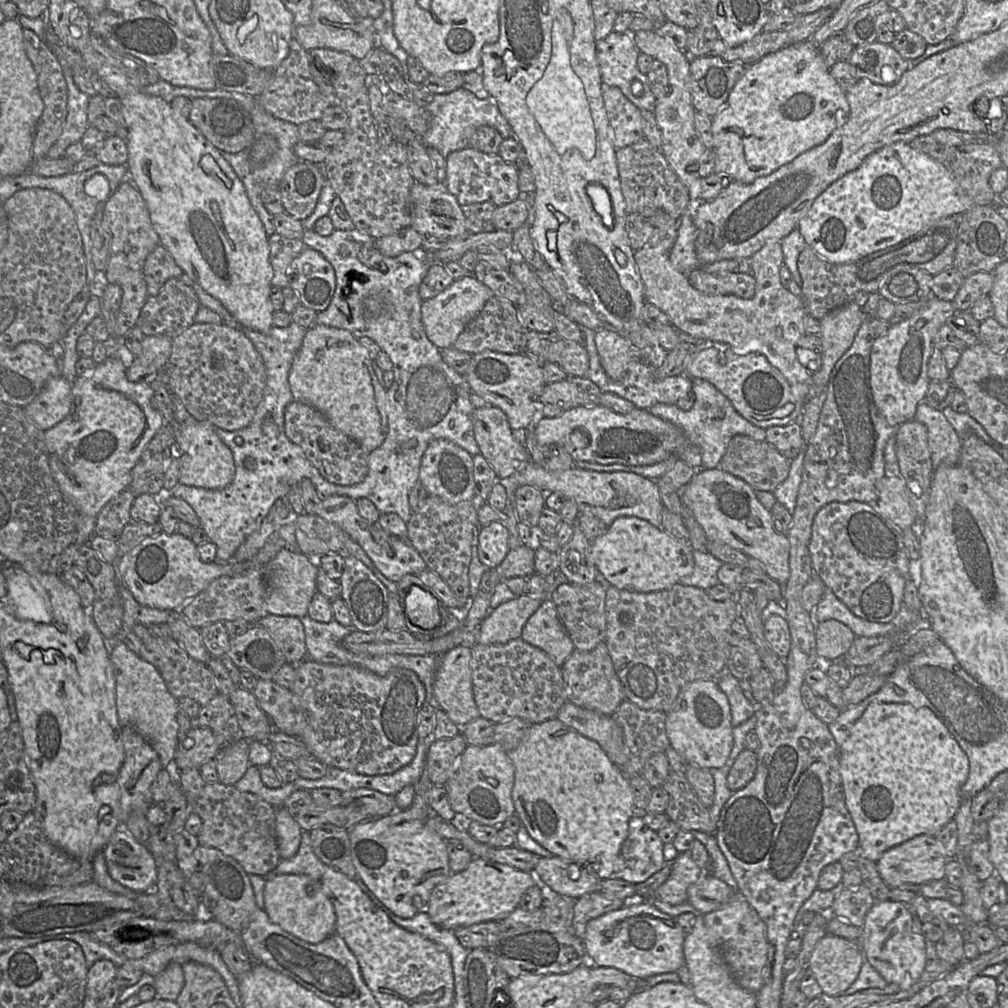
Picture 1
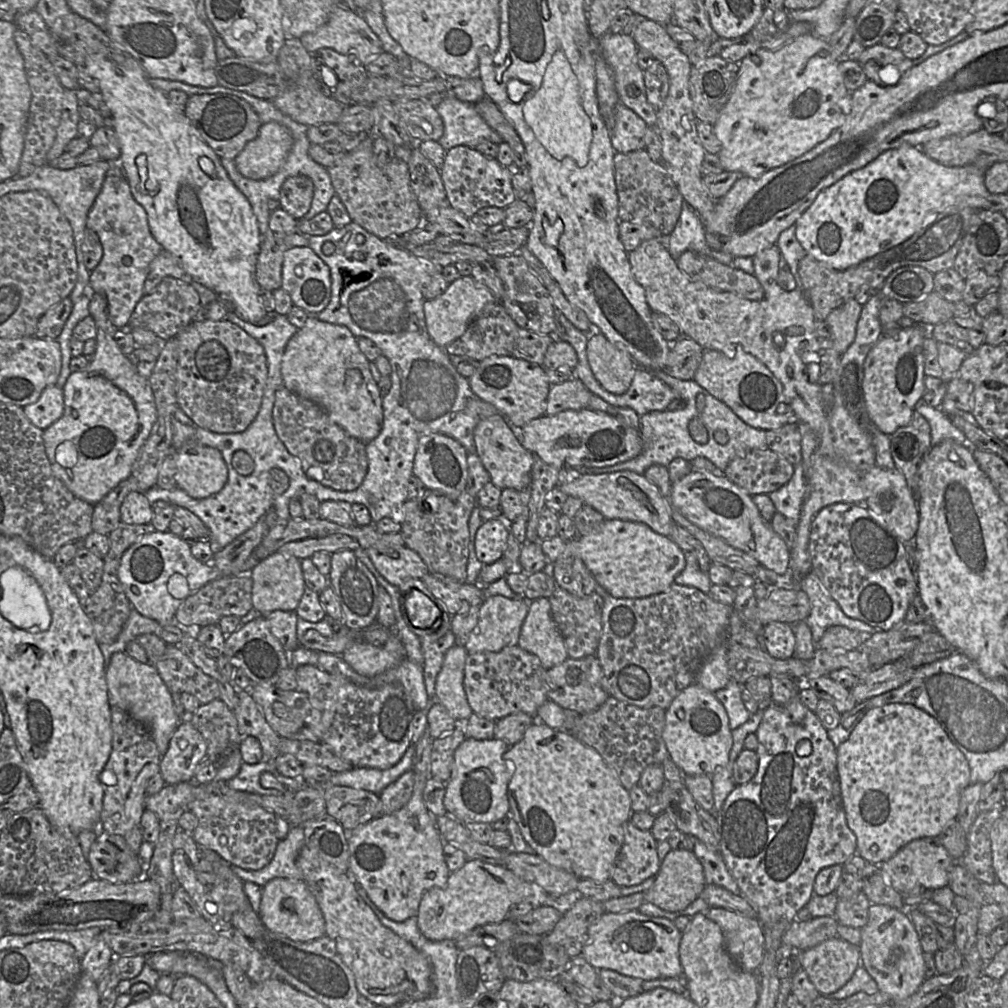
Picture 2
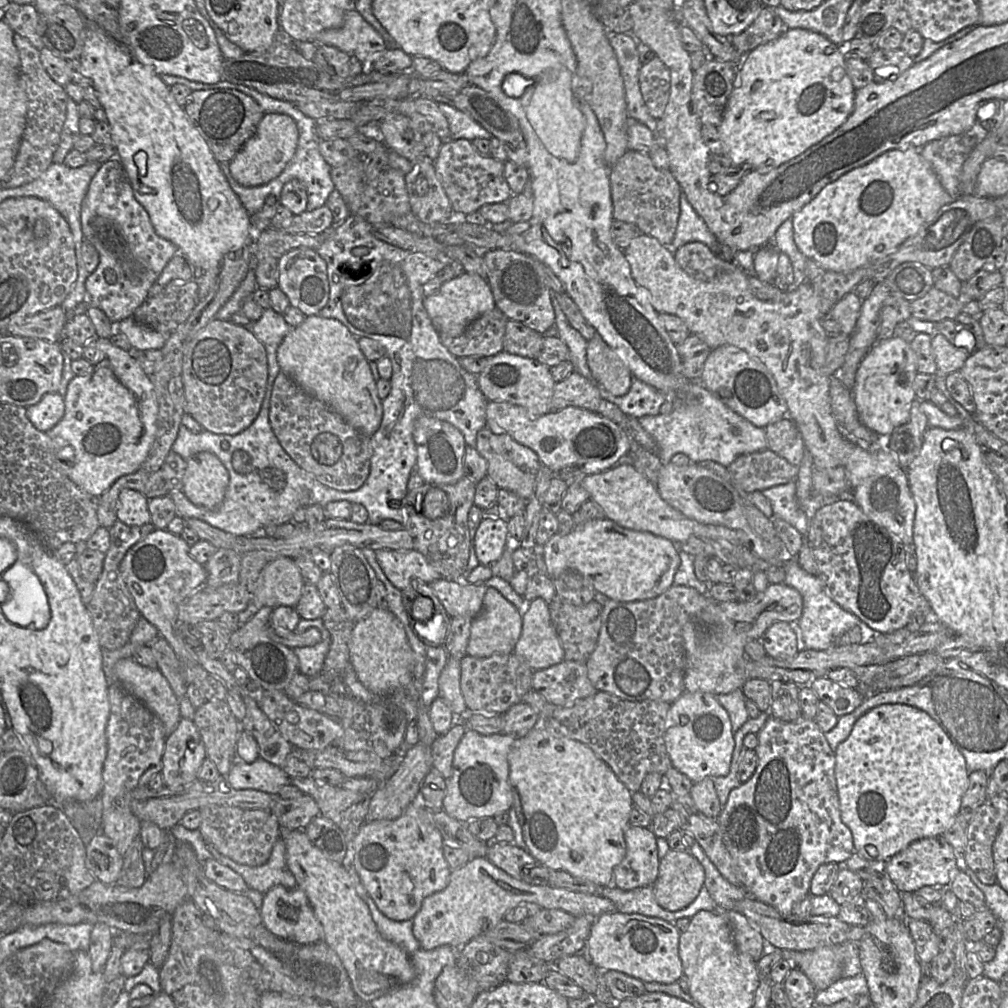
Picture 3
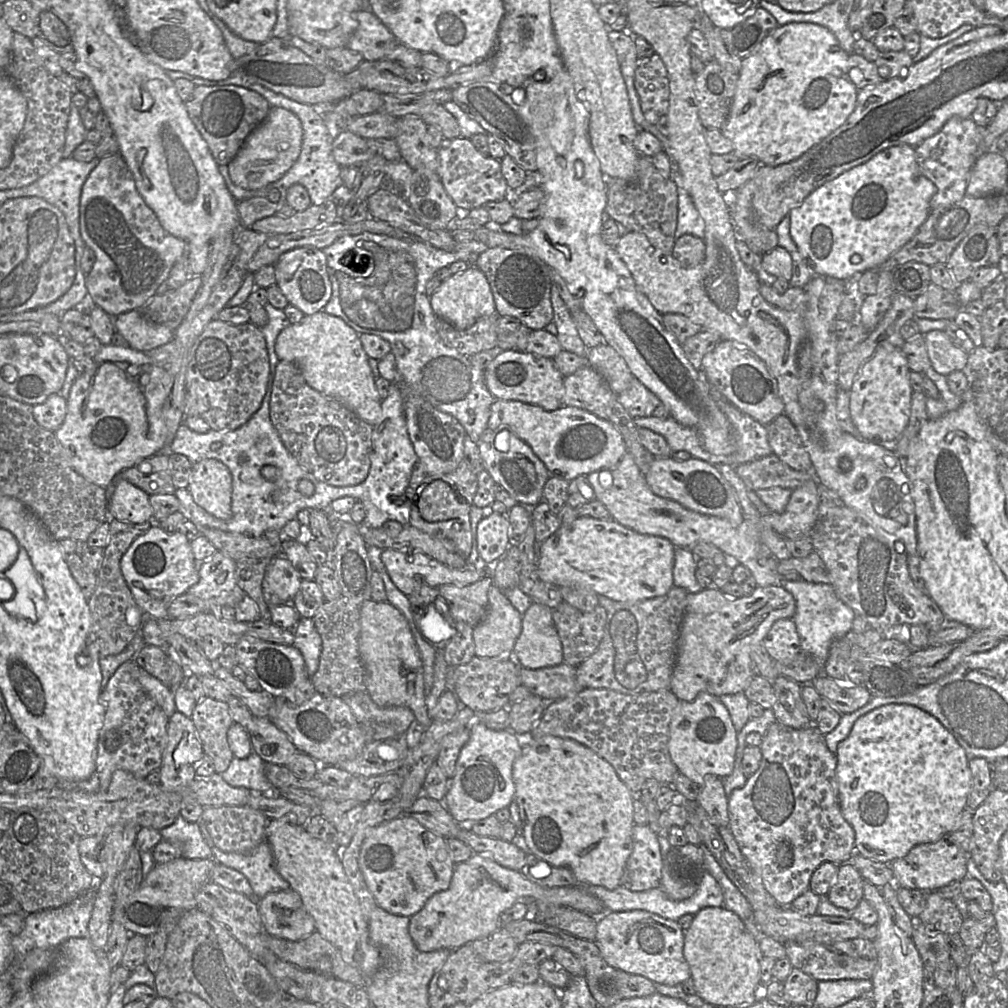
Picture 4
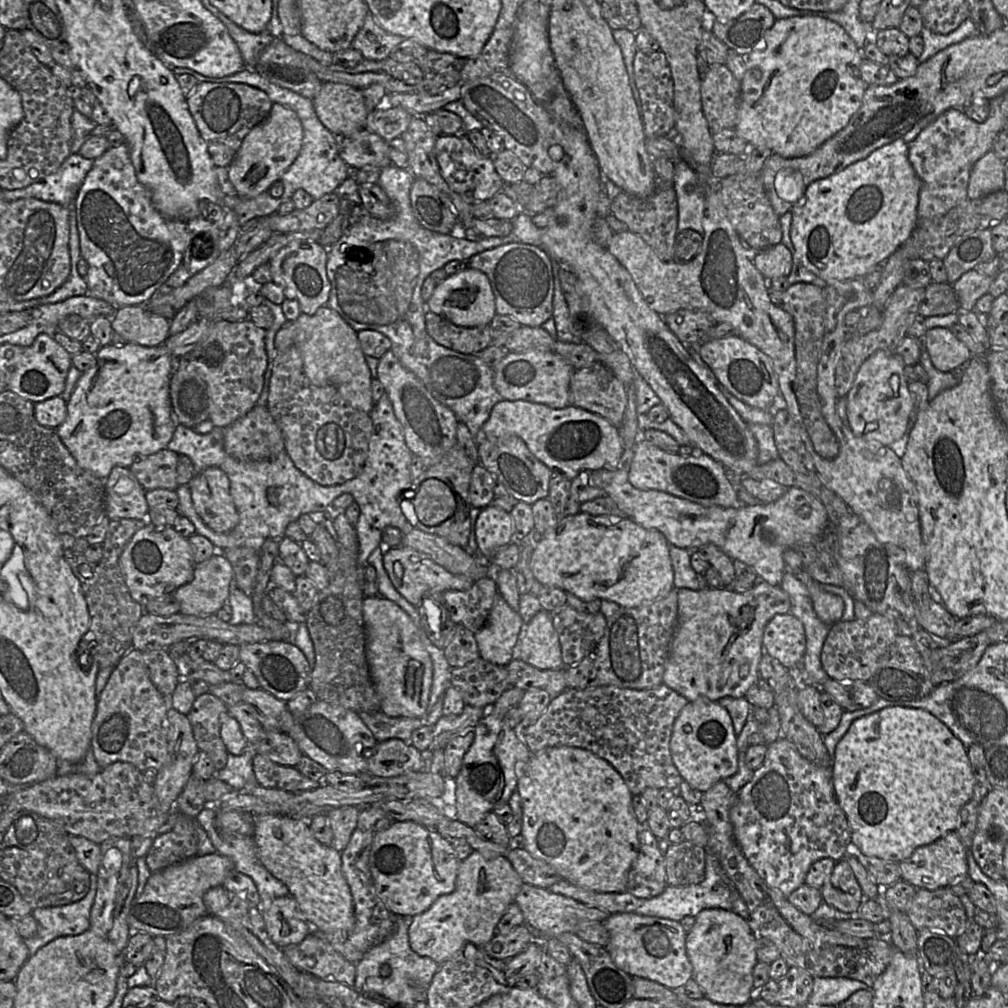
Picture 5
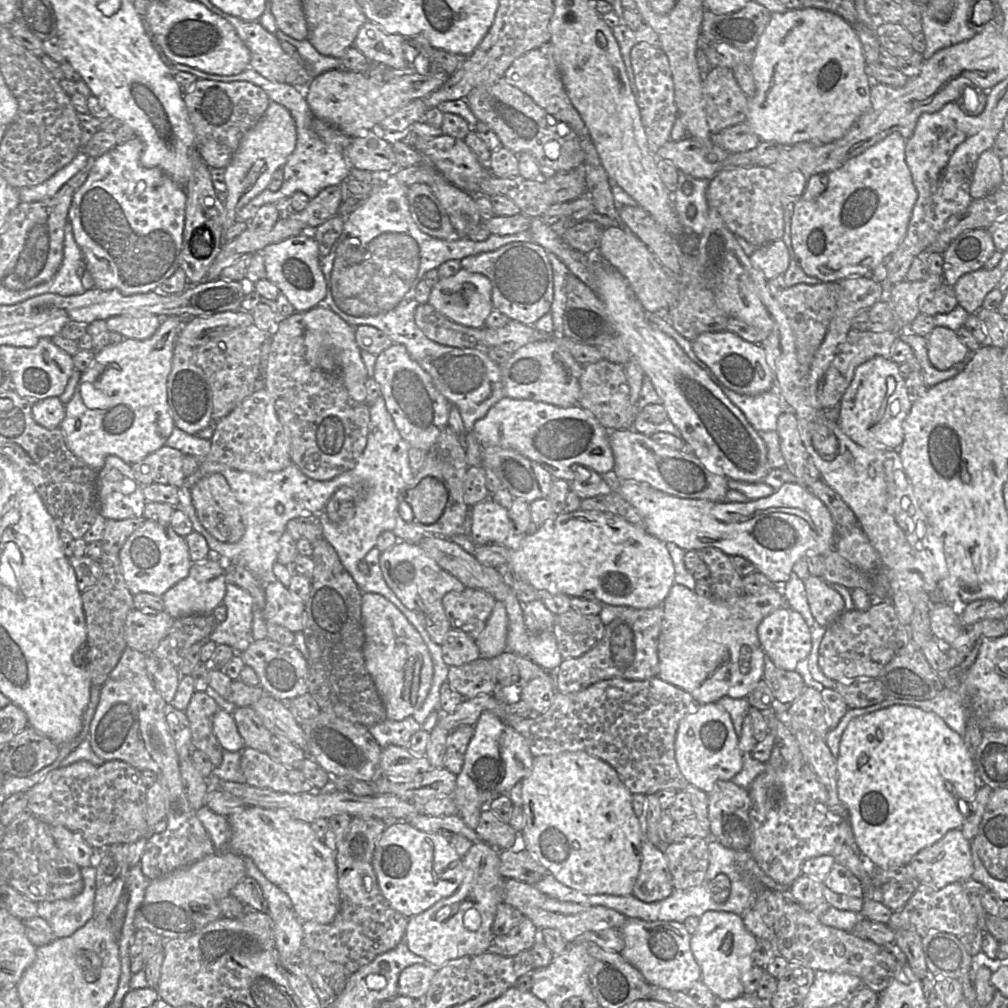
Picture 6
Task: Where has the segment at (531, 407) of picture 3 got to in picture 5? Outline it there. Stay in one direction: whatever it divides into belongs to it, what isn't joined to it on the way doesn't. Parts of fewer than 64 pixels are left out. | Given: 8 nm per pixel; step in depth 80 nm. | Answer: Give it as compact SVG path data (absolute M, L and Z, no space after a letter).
M532 350L506 356L494 368L494 387L504 400L525 400L554 409L570 404L569 387L575 369L554 350Z

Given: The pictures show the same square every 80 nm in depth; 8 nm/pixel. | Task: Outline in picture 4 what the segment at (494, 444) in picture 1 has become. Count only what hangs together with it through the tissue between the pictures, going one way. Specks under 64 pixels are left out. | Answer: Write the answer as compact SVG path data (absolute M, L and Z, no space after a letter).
M486 429L477 442L484 468L498 486L506 490L519 504L531 509L543 500L544 485L550 478L550 473L531 447L512 432L509 437L509 450L498 451L494 445L497 433Z

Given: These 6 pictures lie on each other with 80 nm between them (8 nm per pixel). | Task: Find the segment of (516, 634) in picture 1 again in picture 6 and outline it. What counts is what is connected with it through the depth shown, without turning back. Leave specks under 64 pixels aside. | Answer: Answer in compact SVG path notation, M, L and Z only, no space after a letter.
M496 601L484 629L475 639L480 657L493 658L507 650L508 616L504 603Z

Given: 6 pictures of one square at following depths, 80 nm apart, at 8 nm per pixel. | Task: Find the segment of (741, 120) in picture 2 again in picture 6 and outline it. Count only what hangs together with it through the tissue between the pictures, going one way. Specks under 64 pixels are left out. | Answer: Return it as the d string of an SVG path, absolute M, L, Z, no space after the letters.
M812 7L771 13L753 52L750 70L756 92L748 99L744 122L761 141L773 141L782 147L791 147L798 142L830 143L843 137L870 107L870 77L866 73L862 44L854 25L835 13Z

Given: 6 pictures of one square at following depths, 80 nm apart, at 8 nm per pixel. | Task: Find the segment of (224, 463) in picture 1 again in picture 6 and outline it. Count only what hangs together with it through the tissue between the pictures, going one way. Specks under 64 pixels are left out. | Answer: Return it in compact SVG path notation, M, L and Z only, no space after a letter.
M212 473L190 488L196 515L218 541L236 543L245 533L240 505L226 478Z

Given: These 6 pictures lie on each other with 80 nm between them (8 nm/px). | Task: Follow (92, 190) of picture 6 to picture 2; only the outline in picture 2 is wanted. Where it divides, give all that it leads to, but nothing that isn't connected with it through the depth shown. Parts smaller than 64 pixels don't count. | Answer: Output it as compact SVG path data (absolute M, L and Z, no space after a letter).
M113 163L107 171L101 190L90 209L86 227L94 231L101 242L103 256L97 267L91 271L89 284L84 290L90 300L93 294L101 294L107 300L108 317L116 329L128 329L131 315L138 302L145 295L144 284L152 260L163 250L160 243L151 234L145 209L134 199L130 185L118 163Z

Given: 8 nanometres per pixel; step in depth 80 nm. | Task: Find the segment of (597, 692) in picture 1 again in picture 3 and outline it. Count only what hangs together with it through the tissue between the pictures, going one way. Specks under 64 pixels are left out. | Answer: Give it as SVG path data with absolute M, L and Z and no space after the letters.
M563 660L548 668L536 670L532 675L532 690L541 694L556 707L571 707L577 700L594 695L597 690L587 676L585 661Z

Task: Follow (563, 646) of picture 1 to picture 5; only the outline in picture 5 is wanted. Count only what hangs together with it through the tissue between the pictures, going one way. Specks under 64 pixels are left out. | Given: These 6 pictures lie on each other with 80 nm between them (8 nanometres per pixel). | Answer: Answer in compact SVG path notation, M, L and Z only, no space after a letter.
M541 609L529 622L523 623L512 658L520 659L540 670L565 668L550 612Z

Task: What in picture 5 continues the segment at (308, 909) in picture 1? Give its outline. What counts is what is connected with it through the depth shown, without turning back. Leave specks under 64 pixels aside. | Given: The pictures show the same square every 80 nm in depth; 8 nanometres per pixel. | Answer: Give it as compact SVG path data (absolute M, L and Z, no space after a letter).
M291 895L276 898L270 906L260 908L268 935L279 948L299 944L311 934L311 925L301 920Z

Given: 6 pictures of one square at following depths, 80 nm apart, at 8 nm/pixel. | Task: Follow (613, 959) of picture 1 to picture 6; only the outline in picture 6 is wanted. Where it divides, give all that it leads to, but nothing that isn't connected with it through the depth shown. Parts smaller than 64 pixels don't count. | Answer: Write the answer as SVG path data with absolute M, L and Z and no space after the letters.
M627 918L619 931L625 943L620 954L640 971L651 986L686 992L694 983L701 981L701 969L690 948L691 935L684 924L675 921L647 922Z

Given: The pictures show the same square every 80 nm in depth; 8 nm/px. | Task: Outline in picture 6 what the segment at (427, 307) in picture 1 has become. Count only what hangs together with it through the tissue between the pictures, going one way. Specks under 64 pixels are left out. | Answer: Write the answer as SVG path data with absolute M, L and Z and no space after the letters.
M462 268L454 276L442 278L432 287L428 304L460 325L480 329L485 326L486 319L494 309L492 285L486 276Z

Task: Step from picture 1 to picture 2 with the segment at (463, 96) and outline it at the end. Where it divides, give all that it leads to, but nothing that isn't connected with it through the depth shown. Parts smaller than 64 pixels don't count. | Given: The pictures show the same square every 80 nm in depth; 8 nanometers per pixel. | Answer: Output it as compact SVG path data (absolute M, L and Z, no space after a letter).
M447 95L435 108L444 124L444 132L438 142L446 151L457 145L476 147L484 140L496 144L503 141L476 111L475 102Z

